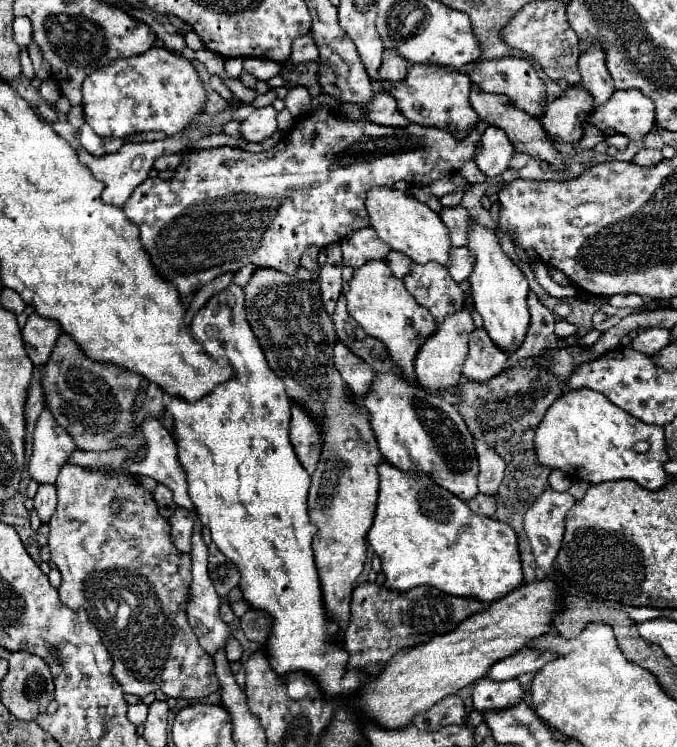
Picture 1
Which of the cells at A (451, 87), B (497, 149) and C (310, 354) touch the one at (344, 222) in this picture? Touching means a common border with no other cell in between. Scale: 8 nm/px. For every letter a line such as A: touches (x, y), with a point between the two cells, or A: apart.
A: touches (432, 124)
B: touches (479, 144)
C: touches (277, 270)

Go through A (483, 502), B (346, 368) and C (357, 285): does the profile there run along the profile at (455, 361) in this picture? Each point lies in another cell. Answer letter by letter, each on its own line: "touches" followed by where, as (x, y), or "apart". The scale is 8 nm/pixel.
A: apart
B: apart
C: touches (416, 354)

